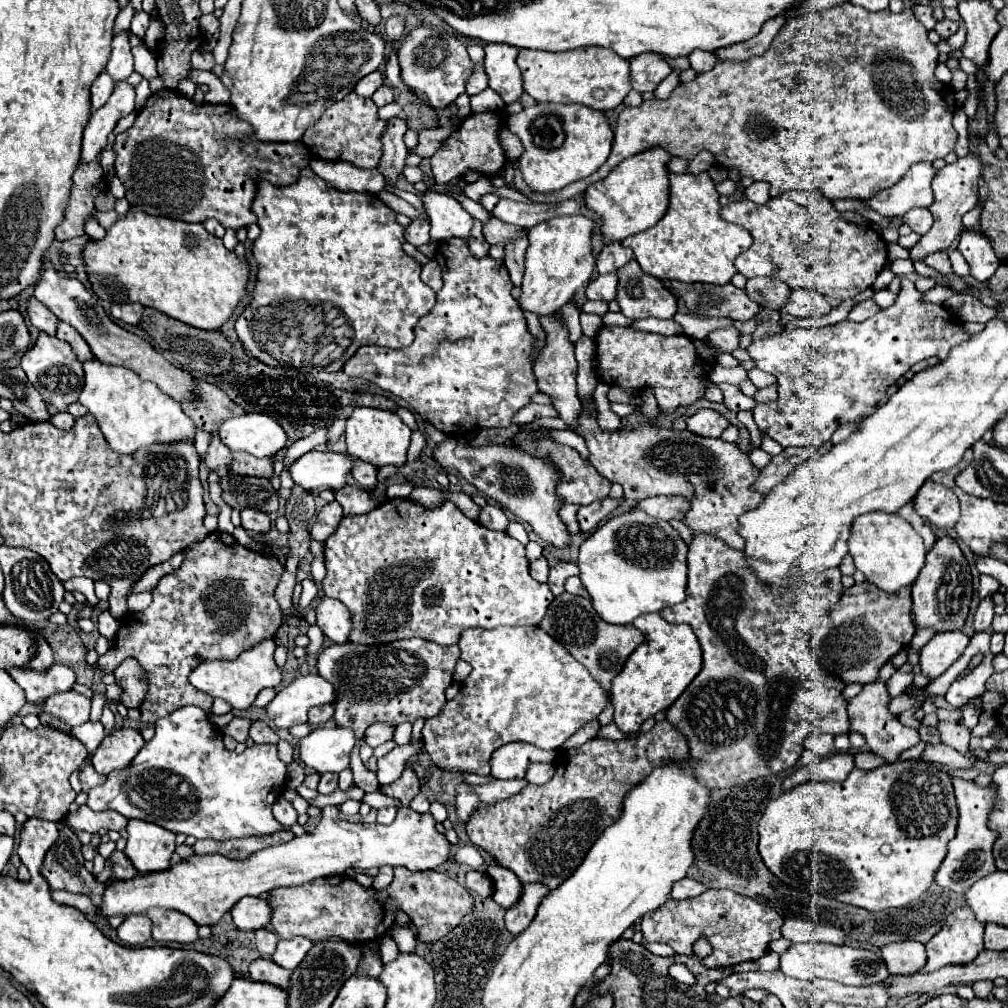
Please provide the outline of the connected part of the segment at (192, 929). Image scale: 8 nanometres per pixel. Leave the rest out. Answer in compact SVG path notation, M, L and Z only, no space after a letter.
M150 908L148 918L152 920L152 938L156 942L192 944L198 940L198 926L182 912Z

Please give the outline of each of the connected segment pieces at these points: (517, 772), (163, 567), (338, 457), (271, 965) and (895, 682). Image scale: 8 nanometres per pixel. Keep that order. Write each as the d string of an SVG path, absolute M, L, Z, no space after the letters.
M524 742L506 744L490 758L492 776L500 780L514 780L524 778L530 764L536 762L554 762L558 752L554 750L540 750L536 746L528 746Z
M178 552L178 554L172 556L170 560L158 564L158 566L152 566L152 568L140 578L140 582L134 584L132 592L152 592L152 590L156 588L156 584L160 582L160 578L166 576L166 574L170 574L170 572L174 572L174 570L182 564L182 560L184 560L184 554Z
M310 450L290 466L290 476L306 490L338 490L346 484L346 476L352 472L356 460L358 458L352 458L350 454L342 452Z
M258 958L250 964L250 978L258 980L258 982L270 982L274 986L288 988L290 976L292 976L290 970L284 970L282 966L276 966L276 962L272 962L268 958Z
M896 672L888 682L886 682L886 690L888 690L888 694L890 696L898 696L898 694L902 694L910 684L912 684L912 674L908 672L908 674L902 674L902 672Z

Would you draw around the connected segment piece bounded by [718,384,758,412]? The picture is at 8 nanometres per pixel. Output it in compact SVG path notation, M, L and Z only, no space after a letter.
M718 384L718 388L722 390L724 394L724 404L730 408L730 410L752 410L758 402L754 398L748 398L740 392L738 386L732 386L732 384Z

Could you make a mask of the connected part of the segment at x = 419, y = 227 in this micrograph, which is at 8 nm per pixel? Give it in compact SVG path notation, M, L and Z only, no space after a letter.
M414 218L408 224L408 228L406 228L406 240L410 244L414 244L414 246L422 246L422 244L426 244L430 240L430 234L428 232L430 232L430 224L424 222L424 220Z

